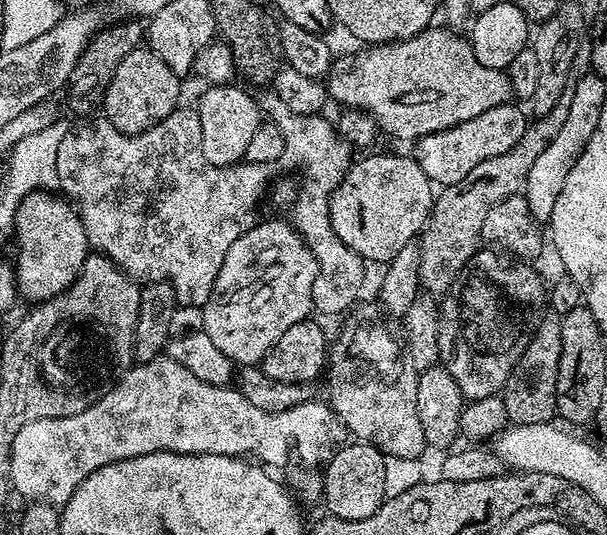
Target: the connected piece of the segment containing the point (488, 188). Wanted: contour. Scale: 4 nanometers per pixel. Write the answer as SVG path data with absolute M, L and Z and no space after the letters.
M583 40L580 48L576 48L576 57L572 59L572 68L568 71L568 84L564 88L564 96L560 96L560 104L548 112L548 116L534 118L527 125L524 136L516 140L516 148L504 152L504 156L492 156L492 160L484 160L484 164L472 168L464 180L454 186L445 187L435 197L434 206L430 209L430 218L420 235L418 251L420 252L420 268L418 276L423 287L426 286L431 295L442 296L450 289L454 279L470 265L470 257L480 249L484 216L492 212L500 200L519 193L525 187L526 177L536 164L536 156L552 144L556 132L560 132L560 124L568 117L568 104L572 104L572 92L576 88L576 80L580 76L591 73L590 43Z

